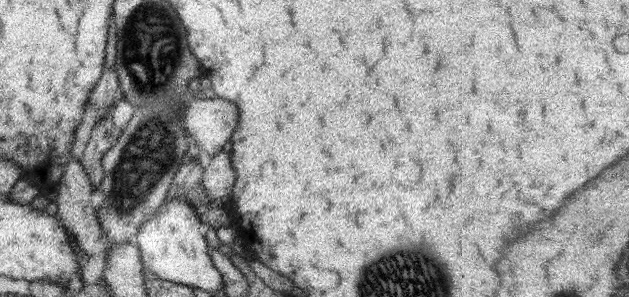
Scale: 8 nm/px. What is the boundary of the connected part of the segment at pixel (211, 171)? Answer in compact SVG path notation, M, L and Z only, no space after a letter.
M220 151L213 155L208 166L203 169L201 185L208 200L226 203L230 201L234 180L236 178L230 166L229 153Z

